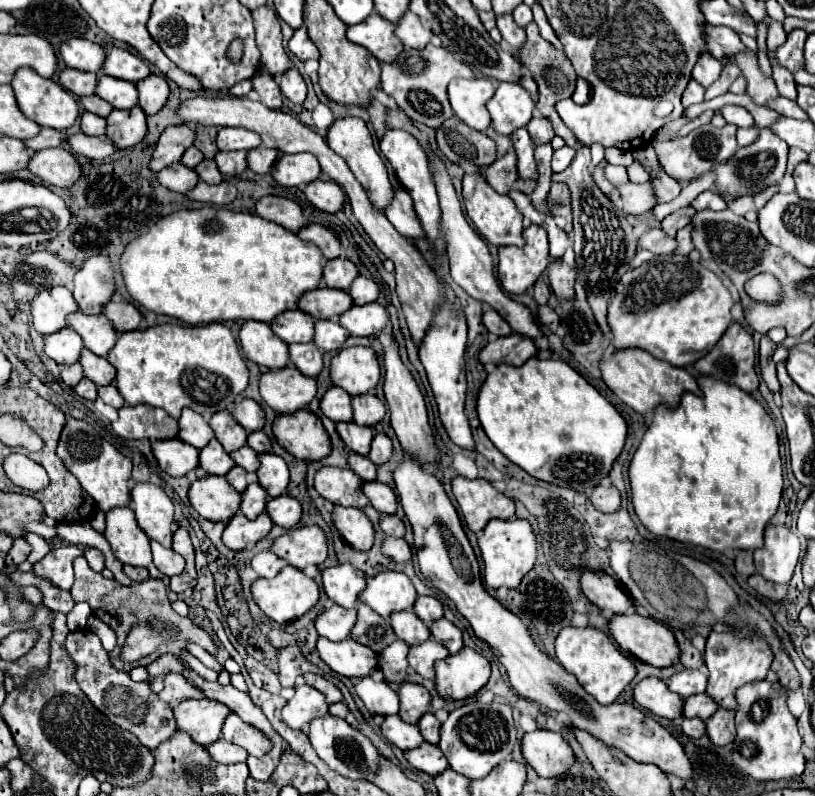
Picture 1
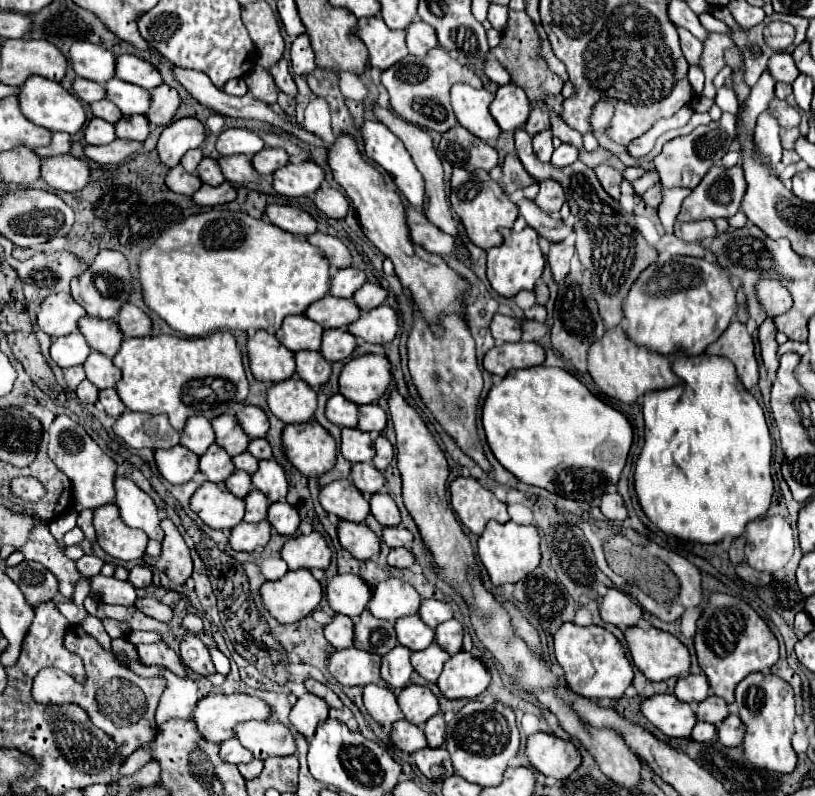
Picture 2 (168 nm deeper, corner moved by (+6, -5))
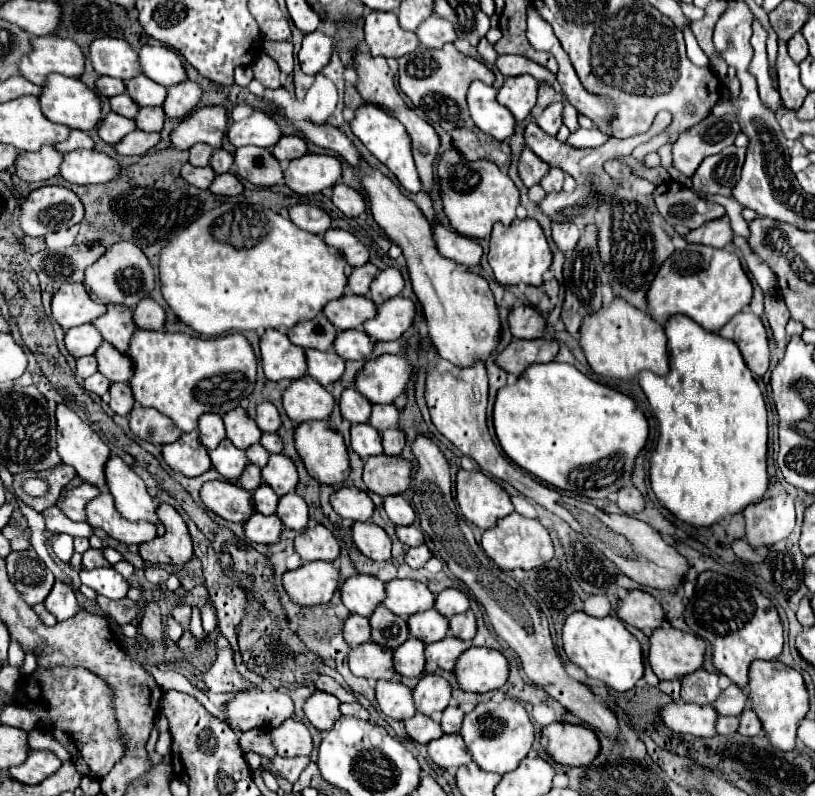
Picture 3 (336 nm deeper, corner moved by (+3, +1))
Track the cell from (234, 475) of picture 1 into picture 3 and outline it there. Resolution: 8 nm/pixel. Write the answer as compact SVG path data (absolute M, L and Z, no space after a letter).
M247 465L245 471L241 473L239 477L239 485L247 491L255 491L259 485L263 483L263 477L261 477L261 467L257 465Z

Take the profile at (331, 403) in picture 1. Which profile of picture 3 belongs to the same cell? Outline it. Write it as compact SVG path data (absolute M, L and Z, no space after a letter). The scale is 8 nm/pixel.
M353 387L343 391L339 409L341 409L341 415L351 423L367 423L369 421L369 401Z

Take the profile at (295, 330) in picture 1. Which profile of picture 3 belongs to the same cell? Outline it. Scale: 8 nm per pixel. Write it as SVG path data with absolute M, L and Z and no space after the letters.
M321 315L315 317L313 321L301 321L301 325L295 325L287 335L295 345L303 349L329 351L337 337L337 327L333 327L329 319Z

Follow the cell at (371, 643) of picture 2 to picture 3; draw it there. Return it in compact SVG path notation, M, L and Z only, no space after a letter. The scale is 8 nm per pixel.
M379 605L375 609L375 613L369 617L369 621L371 621L371 629L373 629L371 639L383 647L397 649L409 637L407 621L403 617L397 617L395 613L391 613L385 605Z

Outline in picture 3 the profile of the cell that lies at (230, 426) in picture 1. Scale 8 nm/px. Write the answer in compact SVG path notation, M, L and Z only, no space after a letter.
M237 407L237 409L229 411L223 417L223 421L225 421L225 429L227 429L227 439L231 439L231 443L235 447L247 449L253 443L259 443L261 431L243 407Z

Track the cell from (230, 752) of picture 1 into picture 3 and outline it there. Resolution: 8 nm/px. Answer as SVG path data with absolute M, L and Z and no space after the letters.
M249 729L249 731L241 733L239 741L241 741L243 751L253 751L253 753L267 755L267 757L277 755L277 751L273 747L273 739L267 729Z

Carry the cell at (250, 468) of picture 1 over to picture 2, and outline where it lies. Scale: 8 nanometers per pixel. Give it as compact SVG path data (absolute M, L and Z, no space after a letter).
M248 451L232 457L232 463L236 465L236 469L242 469L242 471L246 471L246 473L250 473L250 475L258 469L258 459L254 459Z

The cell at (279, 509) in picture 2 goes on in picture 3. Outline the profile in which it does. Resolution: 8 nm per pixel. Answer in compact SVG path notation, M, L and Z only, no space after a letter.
M295 491L287 493L285 497L279 499L279 509L277 515L281 517L283 525L293 531L301 531L307 527L309 521L309 507L303 497L299 497Z

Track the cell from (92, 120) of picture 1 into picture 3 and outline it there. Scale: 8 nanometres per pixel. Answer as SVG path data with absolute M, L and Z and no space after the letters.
M109 113L101 125L99 125L99 137L105 141L105 143L111 143L111 145L117 145L127 133L135 131L137 125L133 119L127 119L123 115L117 115L117 113Z

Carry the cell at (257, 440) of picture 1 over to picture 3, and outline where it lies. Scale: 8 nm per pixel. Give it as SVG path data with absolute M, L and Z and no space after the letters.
M265 433L261 437L261 445L269 451L269 453L281 453L283 451L283 441L277 433Z

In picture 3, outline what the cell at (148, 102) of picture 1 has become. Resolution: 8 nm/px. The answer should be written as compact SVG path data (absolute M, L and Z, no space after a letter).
M183 81L183 83L167 89L167 99L165 99L163 109L165 109L167 117L183 119L197 107L197 103L201 101L201 95L203 95L201 85L197 85L193 81Z

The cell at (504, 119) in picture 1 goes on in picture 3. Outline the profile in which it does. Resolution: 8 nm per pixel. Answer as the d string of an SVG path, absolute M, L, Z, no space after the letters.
M531 75L507 77L497 93L497 101L505 105L515 115L517 121L523 121L525 117L529 117L531 109L535 107L537 87L539 83Z

